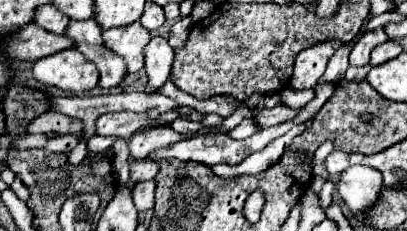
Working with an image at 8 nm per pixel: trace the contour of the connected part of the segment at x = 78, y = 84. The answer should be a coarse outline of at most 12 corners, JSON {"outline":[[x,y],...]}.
{"outline":[[78,49],[34,63],[32,75],[68,93],[98,85],[98,69]]}

